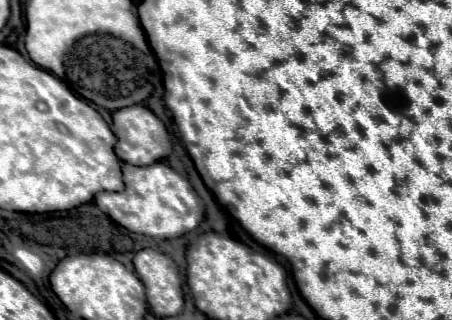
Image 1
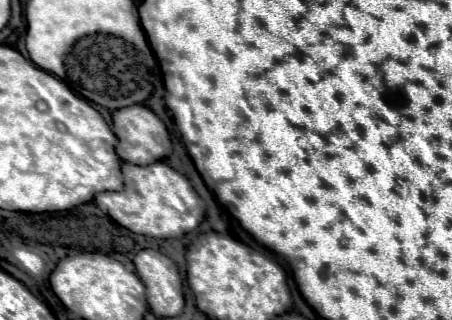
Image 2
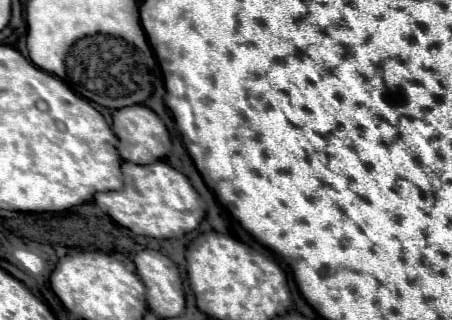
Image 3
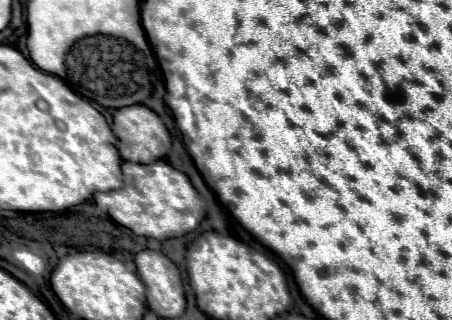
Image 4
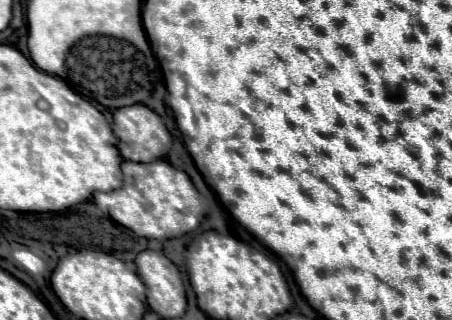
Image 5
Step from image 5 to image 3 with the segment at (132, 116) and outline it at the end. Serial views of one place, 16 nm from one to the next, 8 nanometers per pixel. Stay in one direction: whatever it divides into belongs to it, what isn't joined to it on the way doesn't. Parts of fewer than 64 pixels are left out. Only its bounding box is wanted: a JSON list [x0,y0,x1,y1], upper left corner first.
[114,104,172,164]

